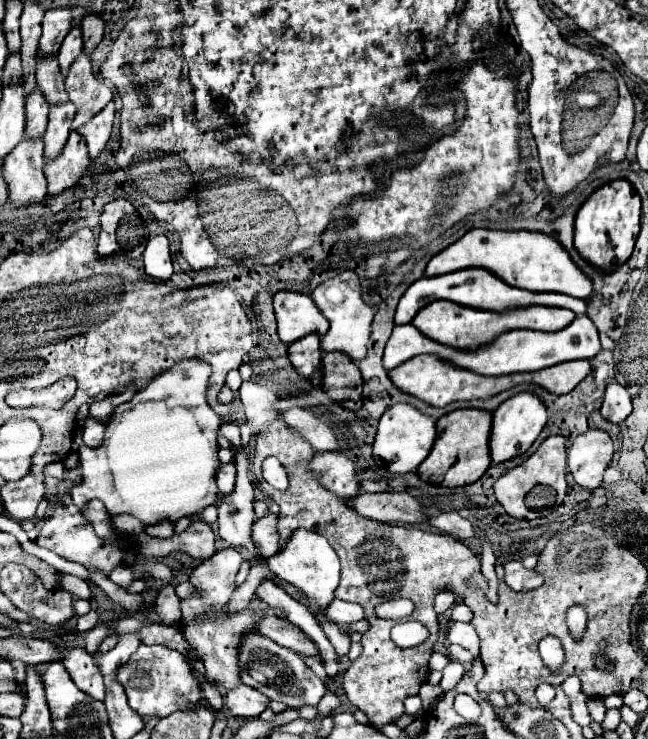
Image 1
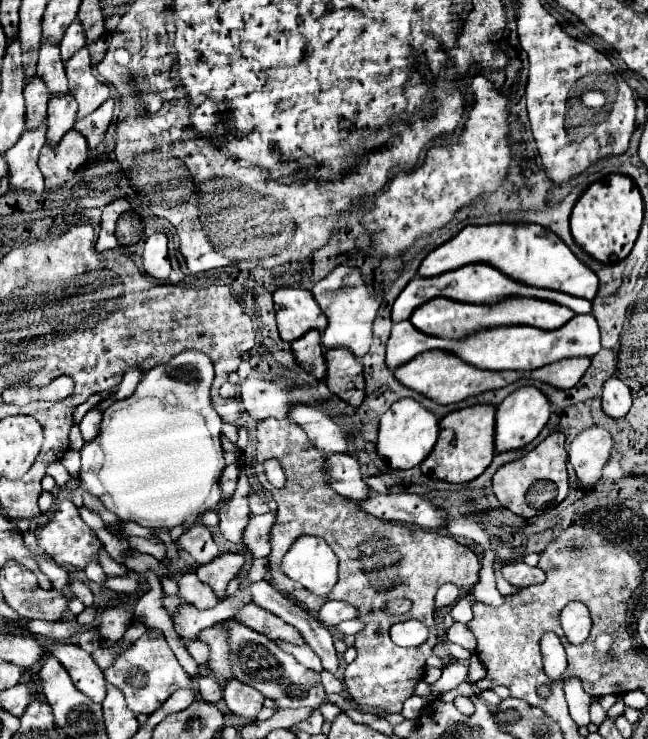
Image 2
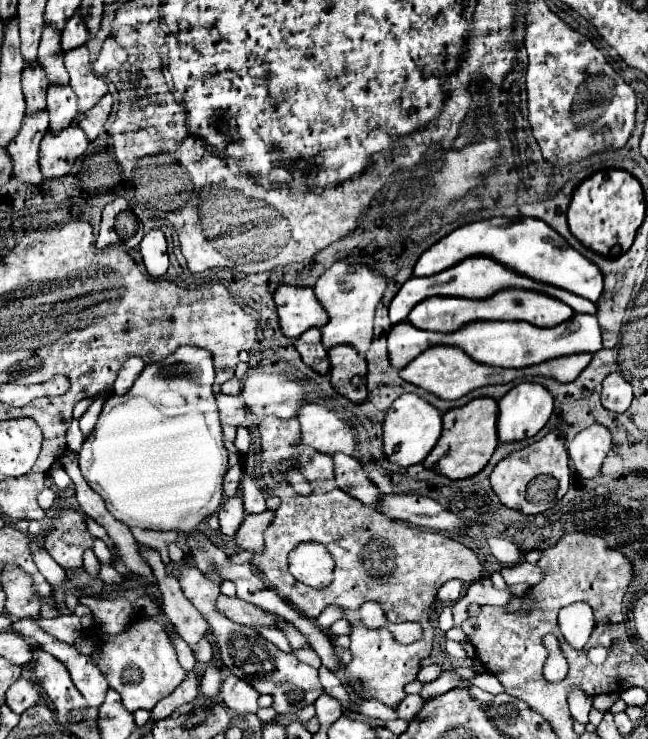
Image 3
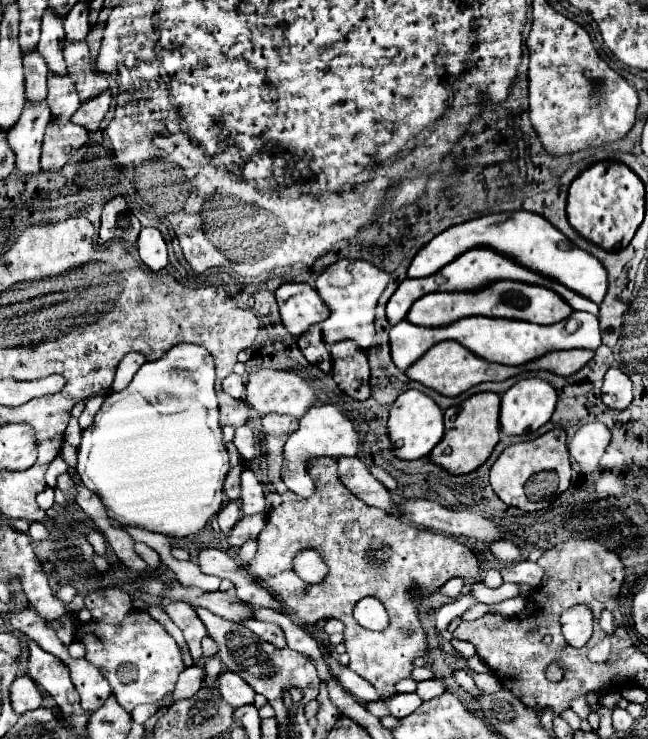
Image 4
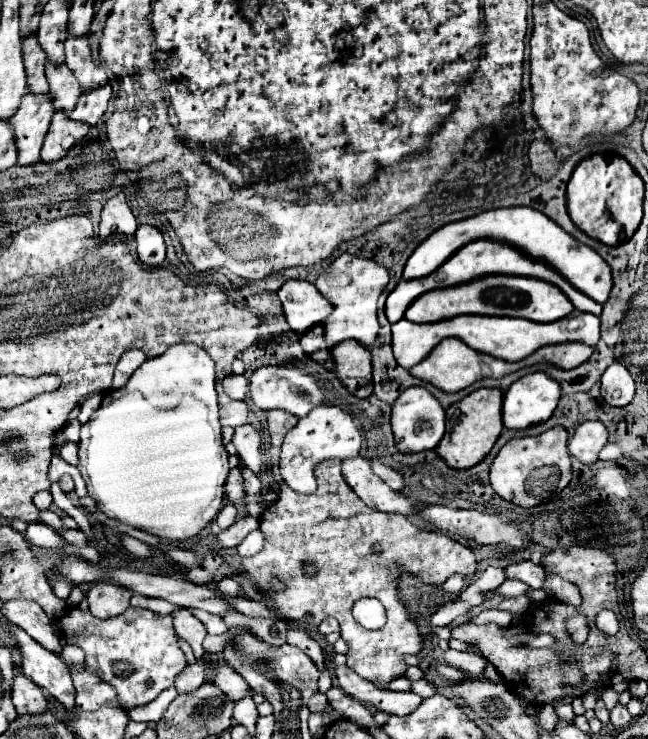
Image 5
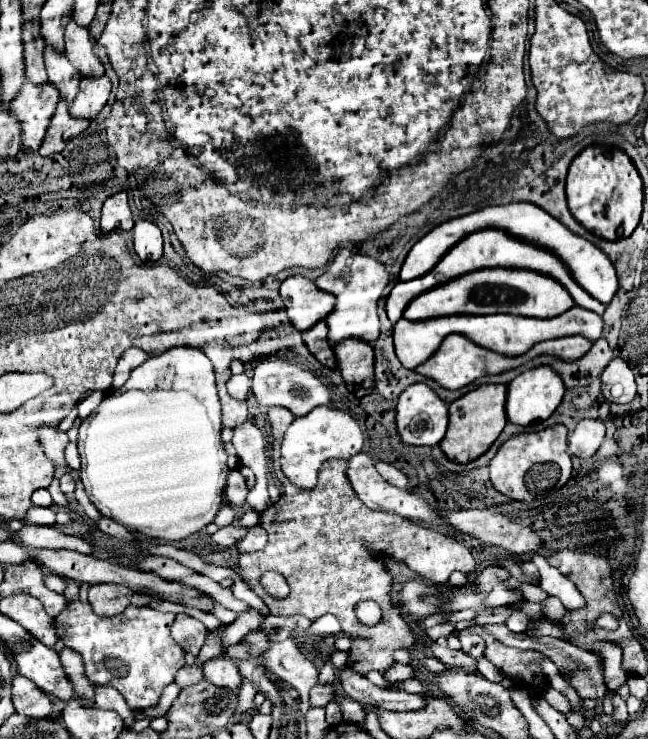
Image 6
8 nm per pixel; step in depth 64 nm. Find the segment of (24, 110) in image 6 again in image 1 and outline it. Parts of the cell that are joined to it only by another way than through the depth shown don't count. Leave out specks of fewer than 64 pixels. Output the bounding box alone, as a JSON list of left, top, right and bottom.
[4,138,46,206]

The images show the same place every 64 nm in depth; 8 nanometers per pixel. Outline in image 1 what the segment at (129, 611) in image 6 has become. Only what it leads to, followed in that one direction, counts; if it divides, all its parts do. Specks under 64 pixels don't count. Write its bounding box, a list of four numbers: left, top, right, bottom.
[116,644,202,718]

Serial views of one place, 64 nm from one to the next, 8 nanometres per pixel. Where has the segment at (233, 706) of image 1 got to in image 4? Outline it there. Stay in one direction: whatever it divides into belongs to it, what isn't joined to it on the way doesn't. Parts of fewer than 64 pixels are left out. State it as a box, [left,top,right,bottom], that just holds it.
[216,670,256,708]

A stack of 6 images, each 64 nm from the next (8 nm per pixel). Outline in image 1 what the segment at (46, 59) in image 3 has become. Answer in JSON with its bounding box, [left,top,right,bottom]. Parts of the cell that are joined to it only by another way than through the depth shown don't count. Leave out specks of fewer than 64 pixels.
[36,56,68,104]

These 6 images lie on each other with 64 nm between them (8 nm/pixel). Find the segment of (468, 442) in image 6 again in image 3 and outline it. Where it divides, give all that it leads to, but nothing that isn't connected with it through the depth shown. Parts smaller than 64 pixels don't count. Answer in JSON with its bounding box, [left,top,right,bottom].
[424,398,498,480]

